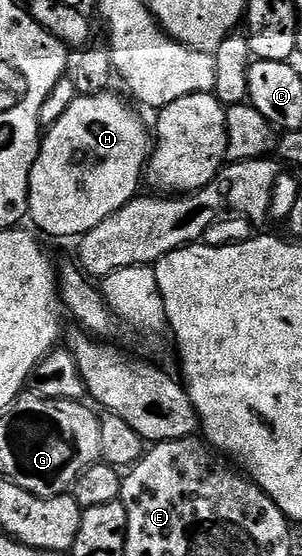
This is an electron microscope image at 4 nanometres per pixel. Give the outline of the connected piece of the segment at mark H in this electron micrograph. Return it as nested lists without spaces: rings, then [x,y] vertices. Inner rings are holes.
[[[111,93],[76,97],[75,102],[65,108],[65,116],[61,116],[61,120],[54,122],[42,135],[39,155],[29,180],[27,201],[29,222],[32,222],[30,225],[40,235],[78,239],[97,228],[101,220],[113,216],[113,212],[120,210],[140,193],[139,181],[144,181],[145,167],[149,161],[149,130],[143,127],[138,114],[140,111],[130,101],[122,102],[117,95]]]

